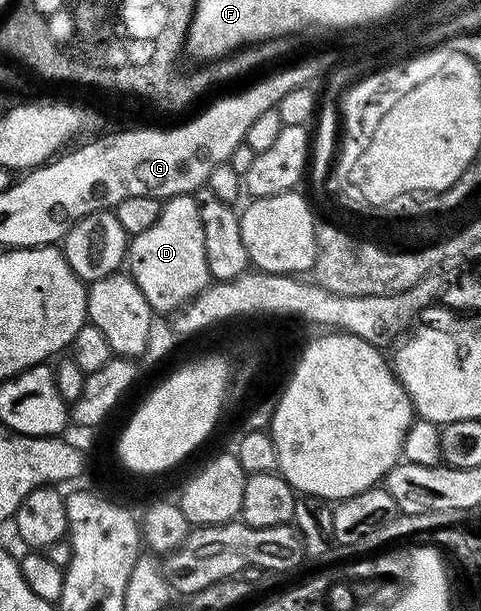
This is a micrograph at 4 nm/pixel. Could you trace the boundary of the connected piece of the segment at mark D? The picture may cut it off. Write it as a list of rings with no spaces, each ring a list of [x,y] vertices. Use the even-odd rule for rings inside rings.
[[[195,194],[174,196],[167,200],[160,208],[156,223],[150,225],[150,229],[131,236],[126,267],[156,313],[179,311],[209,286],[204,226]]]

